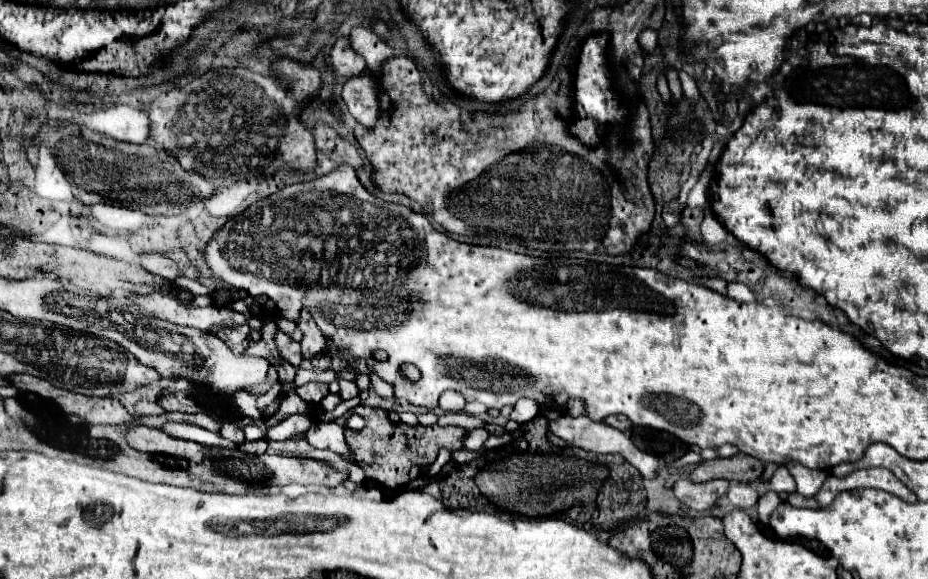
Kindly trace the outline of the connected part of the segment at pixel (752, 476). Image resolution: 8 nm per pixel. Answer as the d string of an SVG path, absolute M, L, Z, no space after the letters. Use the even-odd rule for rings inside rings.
M735 454L731 458L717 458L709 462L701 462L689 478L693 482L707 482L715 478L725 478L725 480L735 480L735 482L755 482L761 478L763 472L763 462L747 456L747 454Z

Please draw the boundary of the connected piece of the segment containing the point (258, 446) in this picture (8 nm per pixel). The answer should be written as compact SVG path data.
M261 438L261 440L255 440L255 442L243 442L243 444L239 444L239 450L255 454L255 456L261 456L267 450L267 440Z

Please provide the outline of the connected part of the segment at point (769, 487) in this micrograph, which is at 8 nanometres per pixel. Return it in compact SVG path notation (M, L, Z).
M779 466L779 468L775 470L775 474L773 474L769 480L765 480L765 482L759 480L755 488L757 488L759 494L767 494L767 492L777 492L777 494L785 492L791 494L797 490L795 480L787 470L786 466Z

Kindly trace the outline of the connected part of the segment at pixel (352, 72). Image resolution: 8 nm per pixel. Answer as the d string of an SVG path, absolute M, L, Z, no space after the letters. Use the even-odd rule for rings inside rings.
M339 38L337 44L333 46L331 54L329 54L329 64L331 68L343 76L343 78L351 78L351 76L357 76L365 70L365 60L363 56L359 56L347 38Z

